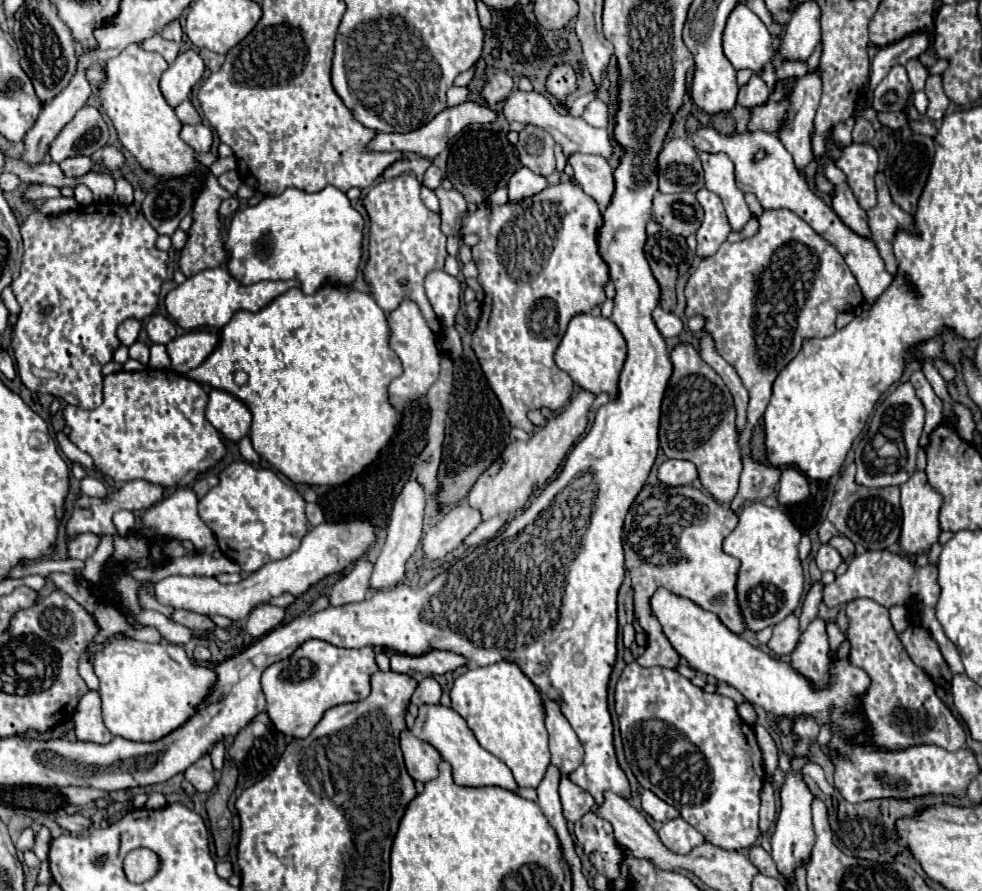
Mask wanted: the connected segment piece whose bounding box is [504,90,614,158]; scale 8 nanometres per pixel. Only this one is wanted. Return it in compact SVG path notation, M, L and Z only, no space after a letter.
M514 90L506 102L504 102L504 116L512 122L512 120L518 120L518 122L524 122L524 124L532 124L532 126L540 126L544 128L558 144L562 144L564 148L564 154L570 156L572 152L584 152L584 154L600 154L604 158L608 158L612 154L612 138L608 134L606 128L594 128L590 124L586 124L582 118L572 118L570 114L560 114L552 104L550 100L536 92L536 90L530 90L530 92L524 92L524 90Z

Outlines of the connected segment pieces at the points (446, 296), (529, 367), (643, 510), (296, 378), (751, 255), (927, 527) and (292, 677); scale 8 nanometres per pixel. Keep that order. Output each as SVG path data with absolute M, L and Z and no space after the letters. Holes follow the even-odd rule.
M436 270L426 276L424 288L436 316L444 322L445 327L453 327L460 306L460 282L454 276Z
M570 180L552 184L540 194L516 204L508 202L494 208L476 208L464 218L462 234L480 236L480 242L472 248L472 258L480 270L478 282L484 288L482 314L472 334L472 350L490 388L500 400L508 422L526 430L528 434L534 430L534 424L528 420L530 410L550 408L552 412L560 412L570 400L574 382L554 362L554 352L566 332L568 322L578 314L588 314L594 306L600 306L606 300L604 284L608 282L608 266L598 254L598 226L598 204Z
M646 486L640 496L636 496L624 522L622 544L636 598L636 618L648 632L648 646L636 660L638 664L666 668L676 668L678 664L676 650L664 634L658 634L658 622L648 622L648 598L658 586L690 598L704 610L712 610L730 632L742 634L746 630L736 594L740 560L722 550L724 538L736 528L736 524L738 516L730 508L724 508L694 486Z
M326 286L320 292L316 292L312 296L306 296L300 288L290 288L288 292L278 296L274 302L270 302L260 312L248 312L248 310L236 312L232 316L232 320L222 328L222 340L220 340L218 348L204 360L204 364L190 370L186 376L200 382L200 384L208 384L214 390L224 390L224 392L236 396L240 402L244 402L248 406L248 410L252 412L252 418L254 418L252 420L252 432L250 432L252 446L274 470L288 476L294 484L338 486L338 484L344 484L346 480L358 476L370 464L374 464L380 450L386 448L388 442L392 440L392 436L396 434L396 426L398 426L400 416L398 416L396 408L392 406L392 402L390 402L388 384L390 384L390 380L400 376L402 364L400 364L400 358L388 348L388 334L390 334L390 330L388 330L386 316L384 316L382 308L376 304L376 300L370 294L362 294L358 290L346 290L342 286ZM240 370L244 370L248 374L248 380L242 386L238 386L234 382L234 376Z
M766 210L758 220L760 232L754 238L734 244L724 242L716 254L700 260L684 286L686 316L706 318L704 330L712 336L716 352L738 372L750 396L746 426L738 434L744 468L738 494L730 502L736 514L740 514L744 502L772 496L782 474L780 468L762 464L746 452L752 428L768 406L776 376L798 354L804 338L832 336L836 316L864 302L864 294L844 258L800 216L792 210Z
M914 472L910 476L910 480L906 484L900 486L900 492L902 492L902 530L900 530L900 550L908 556L920 556L920 554L926 554L932 544L936 544L938 540L938 534L940 534L940 526L938 526L938 510L942 506L942 496L938 492L934 492L932 488L928 488L928 482L926 482L926 476L924 472Z
M308 640L298 650L262 674L262 690L266 694L266 712L278 732L286 738L304 738L322 720L328 708L338 704L364 700L370 692L370 676L378 670L374 650L364 646L346 650L328 642Z

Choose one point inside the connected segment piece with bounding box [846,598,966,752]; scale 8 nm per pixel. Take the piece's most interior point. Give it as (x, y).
(901, 709)

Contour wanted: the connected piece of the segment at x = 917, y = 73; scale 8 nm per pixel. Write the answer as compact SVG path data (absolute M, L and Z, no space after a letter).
M910 60L910 62L906 64L906 70L908 70L910 80L926 80L926 78L928 78L926 68L924 68L918 60Z

